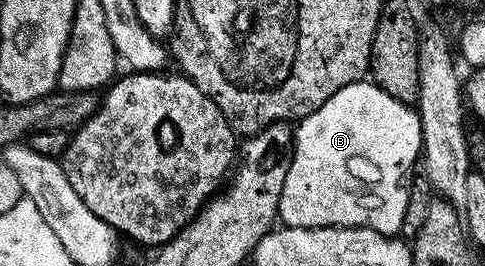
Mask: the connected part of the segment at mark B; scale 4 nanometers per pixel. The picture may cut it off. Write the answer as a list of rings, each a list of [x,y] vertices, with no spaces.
[[[366,79],[356,81],[333,95],[314,113],[302,117],[295,129],[293,147],[289,158],[289,170],[283,183],[283,195],[279,199],[279,217],[288,227],[363,227],[376,233],[386,235],[400,234],[401,224],[403,223],[403,211],[407,211],[407,199],[409,198],[409,183],[411,174],[422,156],[421,151],[421,117],[412,104],[405,104],[397,98],[392,98],[387,91],[383,91],[380,86]]]

